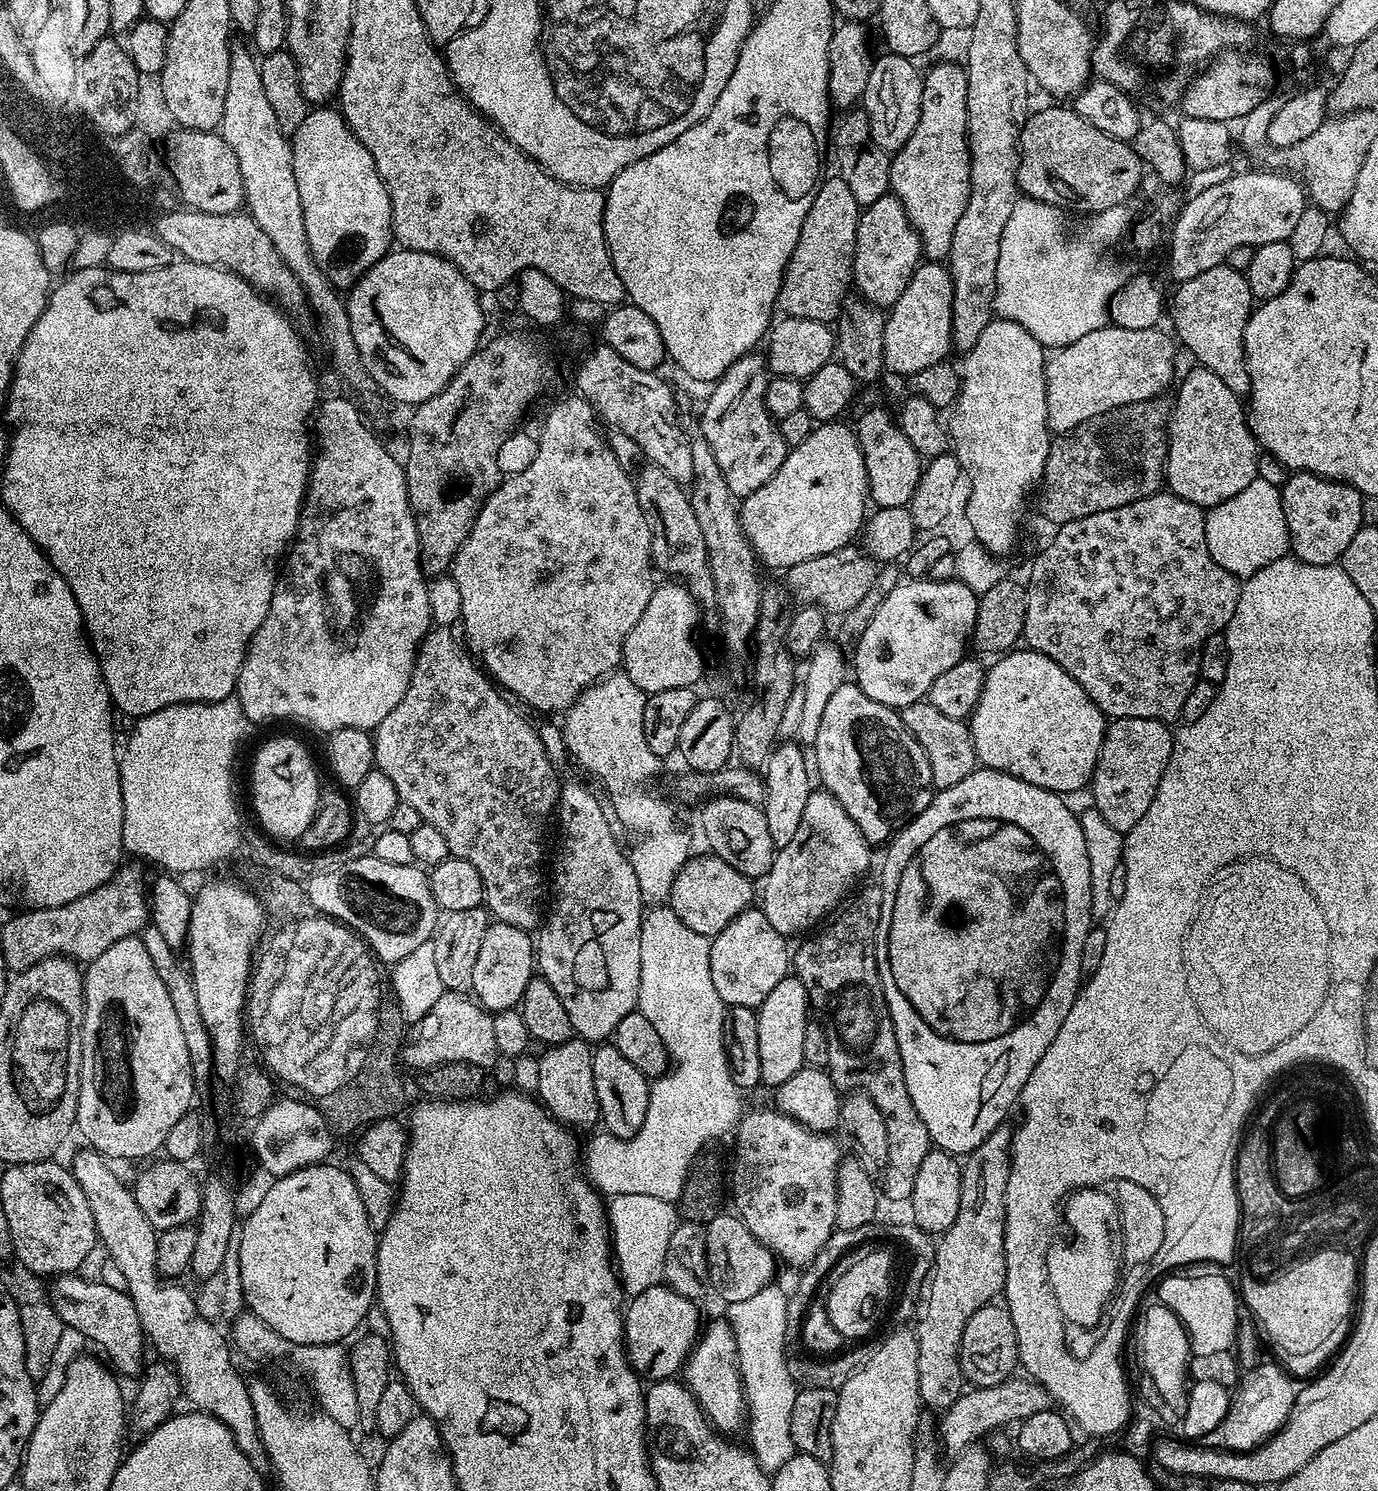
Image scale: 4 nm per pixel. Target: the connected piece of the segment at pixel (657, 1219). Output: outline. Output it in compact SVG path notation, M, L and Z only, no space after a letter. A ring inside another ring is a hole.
M642 1194L617 1196L611 1201L610 1248L614 1253L614 1264L618 1269L623 1291L629 1297L642 1294L642 1290L661 1283L662 1234L669 1231L668 1220L675 1221L677 1216L677 1209L669 1201ZM632 1204L636 1204L633 1212Z

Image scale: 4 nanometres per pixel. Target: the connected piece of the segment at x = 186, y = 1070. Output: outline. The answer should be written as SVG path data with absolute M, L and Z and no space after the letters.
M139 935L122 938L122 942L114 942L103 954L98 954L83 969L84 973L84 1021L80 1031L80 1089L78 1090L78 1110L76 1111L76 1128L85 1136L87 1143L101 1152L109 1161L140 1160L143 1156L155 1157L163 1149L166 1134L170 1129L193 1107L195 1084L192 1081L190 1056L187 1054L185 1035L182 1034L181 1023L178 1022L177 1012L167 993L167 988L162 984L158 973L154 970L153 959L140 941Z

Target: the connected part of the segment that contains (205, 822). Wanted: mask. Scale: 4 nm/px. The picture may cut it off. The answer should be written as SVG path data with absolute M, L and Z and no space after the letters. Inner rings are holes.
M235 698L210 702L209 704L171 704L162 710L154 710L154 714L146 714L135 721L132 733L128 736L128 745L123 745L119 753L120 781L122 782L122 842L124 851L129 857L139 858L141 861L149 860L157 864L160 870L168 874L181 874L180 872L196 872L199 868L208 868L227 856L237 855L242 844L242 823L240 812L236 809L236 800L232 797L232 759L236 756L236 747L244 736L244 727L250 724L244 715L240 701Z

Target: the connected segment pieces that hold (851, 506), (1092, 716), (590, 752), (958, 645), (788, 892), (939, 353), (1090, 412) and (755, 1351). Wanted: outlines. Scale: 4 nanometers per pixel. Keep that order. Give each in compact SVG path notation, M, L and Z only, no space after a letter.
M824 422L819 426L813 427L810 438L806 438L806 442L802 442L799 446L789 451L788 457L782 462L782 466L778 466L778 474L774 474L774 478L770 478L770 482L766 482L766 486L758 486L758 490L754 490L754 494L745 496L739 501L740 525L746 534L749 546L756 552L756 559L761 565L769 564L772 568L787 570L794 567L798 562L806 562L810 558L818 558L822 554L830 554L839 548L849 547L855 541L852 539L855 536L857 539L858 533L863 529L866 523L864 507L869 507L870 504L866 462L862 458L862 450L855 431L849 425L847 428L846 425L840 423L844 422Z
M1020 651L1003 653L997 659L1000 661L985 671L982 694L970 717L976 759L983 767L1017 776L1022 782L1030 782L1030 786L1051 792L1069 794L1079 788L1087 789L1104 741L1104 712L1098 710L1086 690L1082 690L1082 686L1078 686L1078 682L1074 682L1058 662L1046 658L1046 654L1041 652Z
M617 670L591 684L572 703L563 713L562 731L567 751L605 784L614 816L616 811L615 819L618 824L620 819L621 826L636 839L630 859L638 878L640 899L660 906L667 901L674 878L678 878L678 870L682 870L693 849L687 830L676 821L675 806L648 785L659 774L662 760L646 746L642 714L647 701L646 693L634 686L624 671Z
M908 578L905 584L896 584L884 597L880 600L880 605L872 612L872 617L867 617L866 626L862 631L861 638L854 647L856 653L856 676L854 682L866 694L870 694L870 698L874 698L874 702L882 702L887 708L902 709L910 706L914 702L925 699L930 690L930 686L934 686L934 678L938 678L938 674L950 670L950 666L957 664L959 660L965 659L966 653L969 651L972 631L974 630L974 622L976 621L976 601L978 593L970 590L970 586L966 586L962 581L955 578L950 580L933 580L931 578Z
M823 788L811 791L795 835L787 846L777 849L771 870L764 877L760 909L766 914L770 926L786 938L792 938L792 935L804 931L807 933L817 927L855 887L858 882L856 880L867 870L870 851L871 845L853 819L846 814L841 803Z
M922 262L910 278L910 286L887 309L884 321L884 367L900 378L918 374L926 366L934 366L945 359L952 347L952 279L947 267L940 262Z
M1105 326L1098 330L1090 330L1090 334L1085 334L1083 338L1078 338L1078 342L1068 344L1065 348L1055 349L1044 362L1046 414L1049 429L1056 434L1072 432L1079 424L1098 414L1106 414L1110 410L1127 404L1142 403L1145 400L1163 397L1168 383L1172 380L1172 375L1176 372L1177 345L1167 331L1166 333L1160 331L1159 327L1126 330L1115 326Z
M776 1287L758 1290L758 1294L746 1298L746 1302L738 1302L730 1308L730 1312L736 1315L731 1326L736 1336L737 1366L747 1404L747 1443L758 1466L769 1474L778 1471L797 1453L790 1438L790 1413L794 1411L798 1385L787 1370L789 1357L784 1354L784 1339L788 1336L788 1296Z

